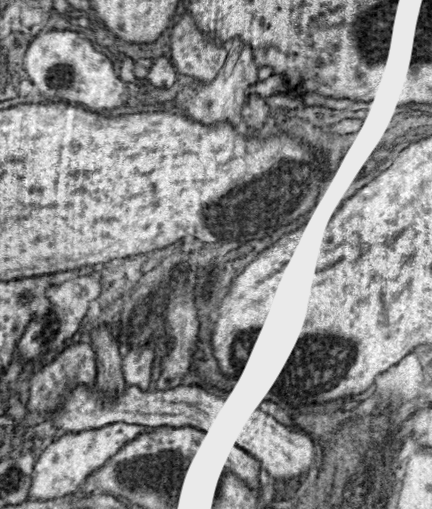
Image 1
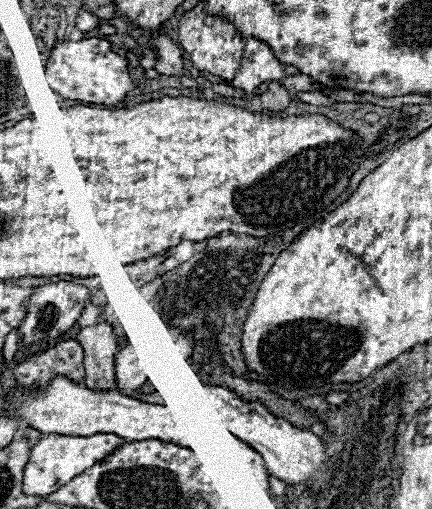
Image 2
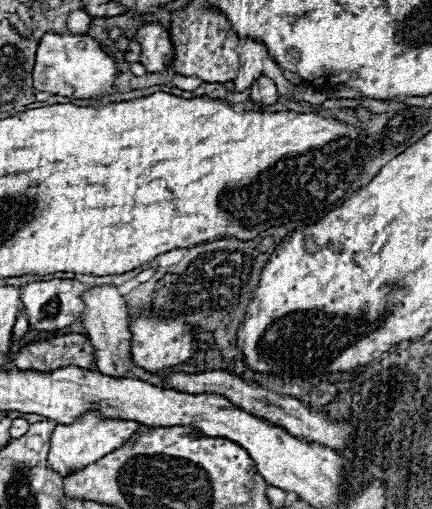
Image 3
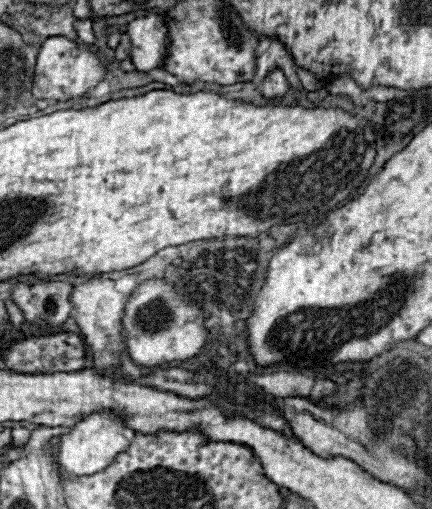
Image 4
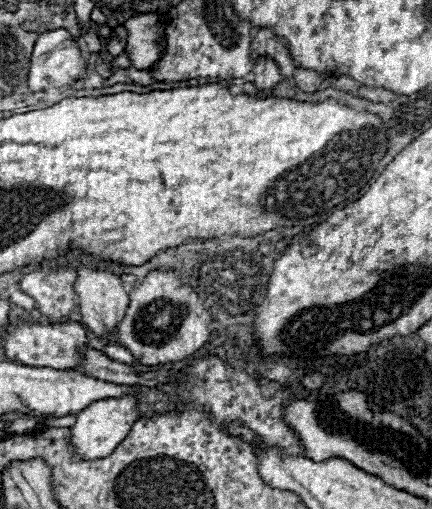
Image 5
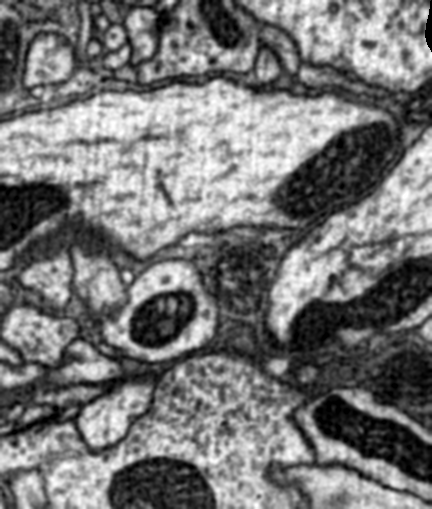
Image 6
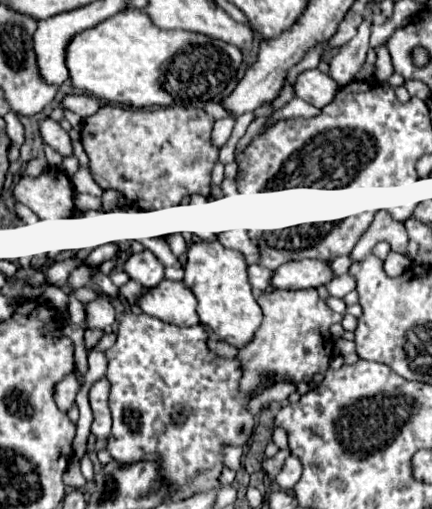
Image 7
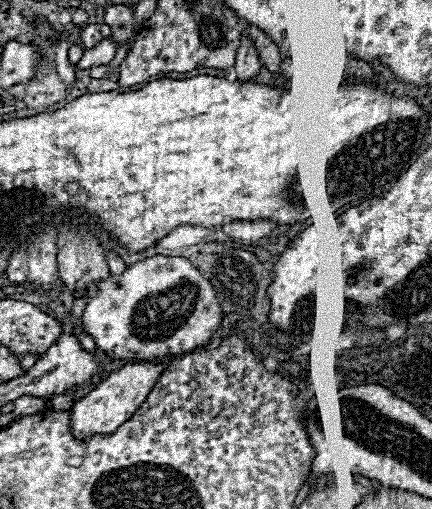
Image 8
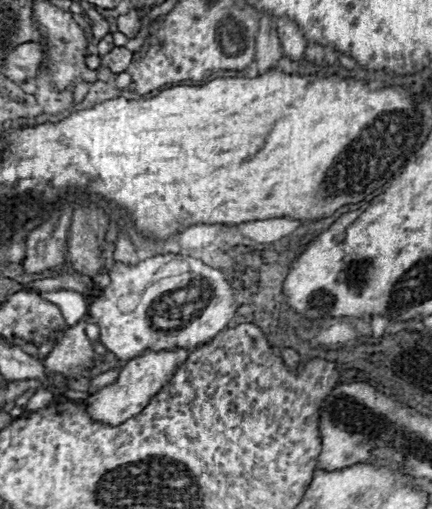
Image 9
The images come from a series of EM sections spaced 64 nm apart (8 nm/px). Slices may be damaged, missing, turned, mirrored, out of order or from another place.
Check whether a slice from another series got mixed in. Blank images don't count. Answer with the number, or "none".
7

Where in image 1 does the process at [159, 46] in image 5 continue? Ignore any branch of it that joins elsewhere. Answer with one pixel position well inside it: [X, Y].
[162, 74]

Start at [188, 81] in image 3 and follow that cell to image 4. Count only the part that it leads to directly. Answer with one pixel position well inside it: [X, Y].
[157, 73]

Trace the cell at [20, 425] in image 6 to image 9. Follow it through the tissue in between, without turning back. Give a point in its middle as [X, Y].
[41, 400]

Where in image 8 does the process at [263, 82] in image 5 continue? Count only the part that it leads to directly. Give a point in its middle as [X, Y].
[248, 64]

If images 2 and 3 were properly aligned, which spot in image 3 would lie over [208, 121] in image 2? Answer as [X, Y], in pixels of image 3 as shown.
[197, 126]

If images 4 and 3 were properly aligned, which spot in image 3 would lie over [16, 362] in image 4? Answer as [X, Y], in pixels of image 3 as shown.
[18, 354]

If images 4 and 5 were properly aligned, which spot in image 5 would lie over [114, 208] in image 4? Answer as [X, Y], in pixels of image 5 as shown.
[117, 201]

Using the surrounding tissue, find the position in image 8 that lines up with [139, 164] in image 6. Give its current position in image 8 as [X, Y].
[119, 166]

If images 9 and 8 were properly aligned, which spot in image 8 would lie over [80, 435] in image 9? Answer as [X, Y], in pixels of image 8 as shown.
[71, 437]

